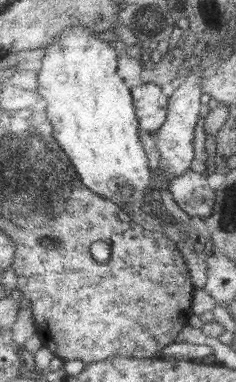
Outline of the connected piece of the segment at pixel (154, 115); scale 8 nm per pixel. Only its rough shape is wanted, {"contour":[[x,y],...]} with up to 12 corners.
{"contour":[[153,83],[133,87],[141,132],[167,122],[171,95]]}

